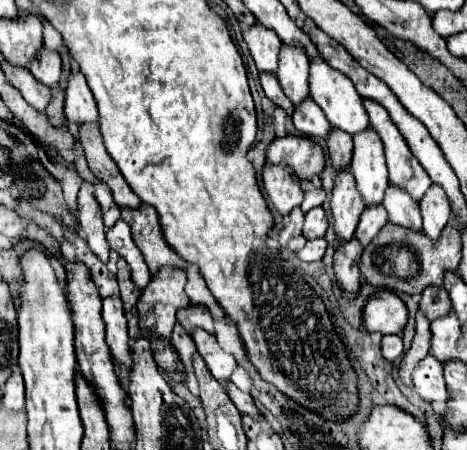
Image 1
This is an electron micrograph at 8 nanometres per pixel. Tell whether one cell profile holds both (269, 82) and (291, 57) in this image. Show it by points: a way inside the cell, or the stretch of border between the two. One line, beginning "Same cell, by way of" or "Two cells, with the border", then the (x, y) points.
Two cells, with the border (277, 75), (278, 80), (280, 81), (280, 86), (284, 91), (284, 94), (286, 94), (286, 96), (292, 101), (292, 104), (295, 107)

